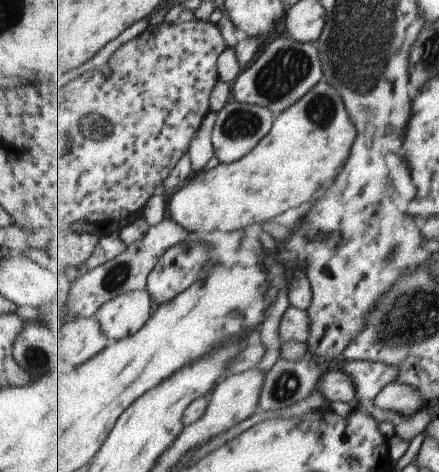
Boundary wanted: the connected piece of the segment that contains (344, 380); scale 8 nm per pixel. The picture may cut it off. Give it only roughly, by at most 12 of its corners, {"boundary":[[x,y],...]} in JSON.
{"boundary":[[343,370],[327,374],[319,390],[328,401],[360,403],[354,378]]}

